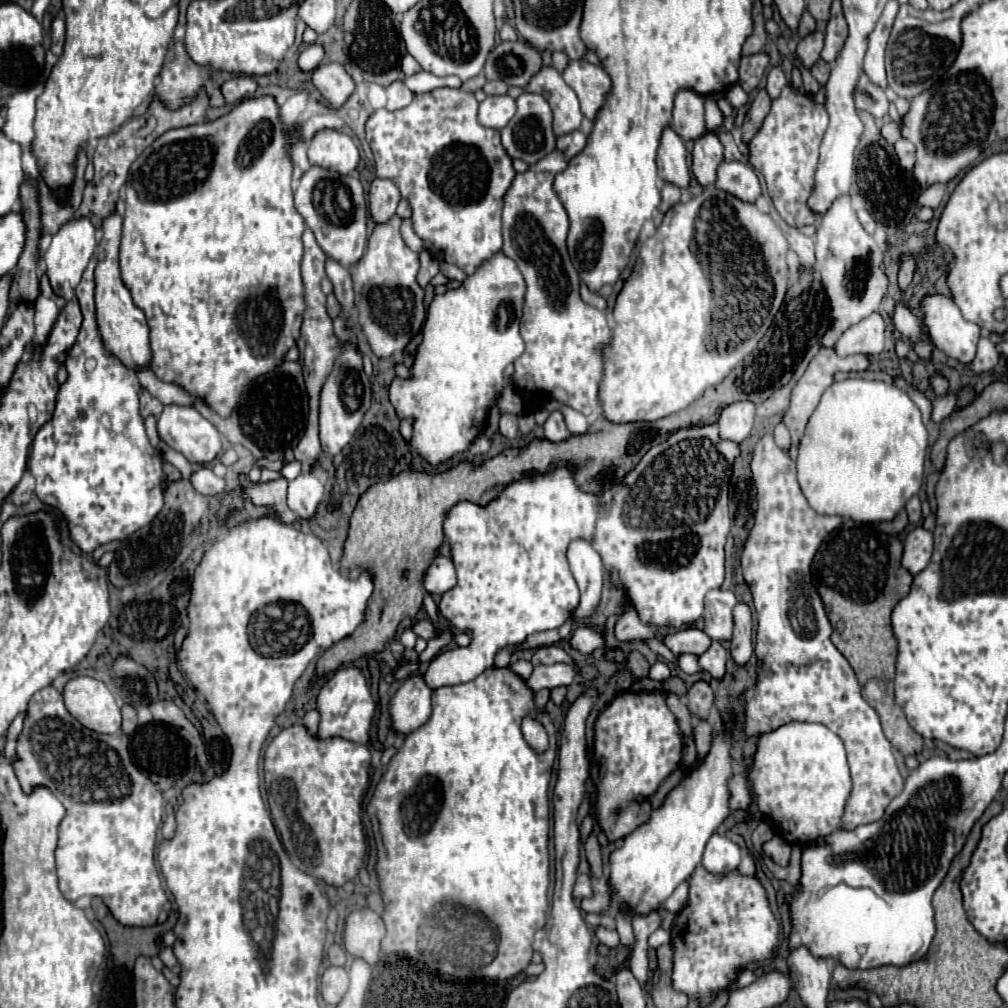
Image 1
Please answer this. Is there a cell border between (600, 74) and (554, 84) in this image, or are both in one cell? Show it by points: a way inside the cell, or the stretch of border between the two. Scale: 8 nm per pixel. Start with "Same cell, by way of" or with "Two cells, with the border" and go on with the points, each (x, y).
Two cells, with the border (561, 73), (564, 81), (578, 96), (585, 119)

